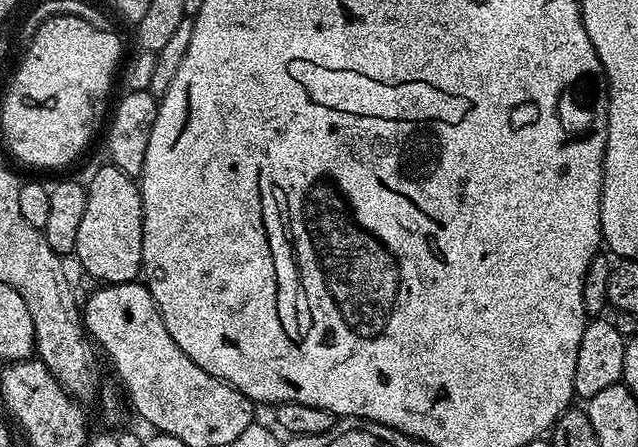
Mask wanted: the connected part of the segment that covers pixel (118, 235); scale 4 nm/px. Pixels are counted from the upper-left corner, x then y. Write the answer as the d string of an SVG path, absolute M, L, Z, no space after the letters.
M111 166L100 168L92 176L92 181L87 181L88 197L86 198L86 214L82 214L82 222L78 225L78 242L74 253L75 259L80 259L80 264L93 276L94 279L100 280L105 285L110 284L130 284L133 283L141 275L142 272L142 238L144 237L144 207L142 206L142 198L140 197L139 183L133 177L127 176L122 170Z

